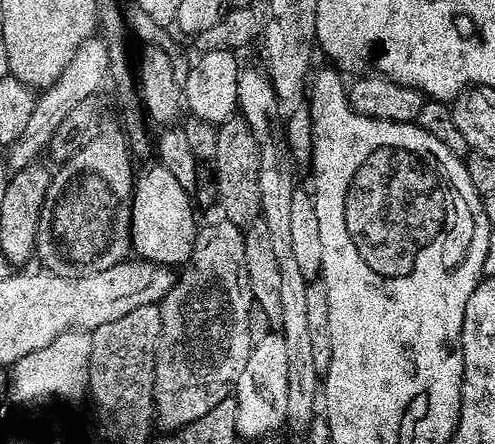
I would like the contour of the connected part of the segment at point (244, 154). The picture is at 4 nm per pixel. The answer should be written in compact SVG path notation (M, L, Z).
M233 116L216 126L218 148L214 159L214 177L218 207L227 221L247 228L261 217L259 194L260 145L244 118Z

